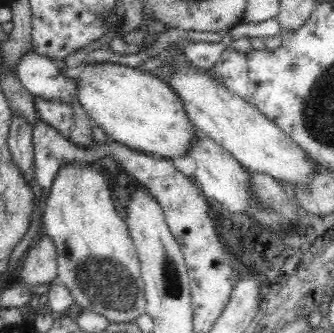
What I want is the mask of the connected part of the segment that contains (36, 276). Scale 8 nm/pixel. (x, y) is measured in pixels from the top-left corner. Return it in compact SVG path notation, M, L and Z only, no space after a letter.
M45 234L37 239L22 263L21 285L27 289L51 283L57 277L57 254L52 241Z

